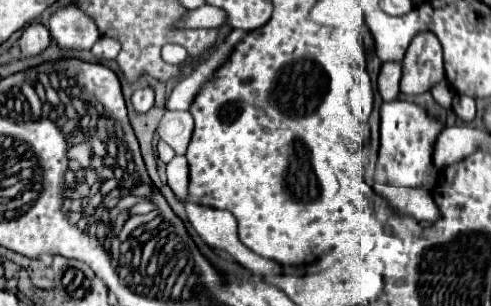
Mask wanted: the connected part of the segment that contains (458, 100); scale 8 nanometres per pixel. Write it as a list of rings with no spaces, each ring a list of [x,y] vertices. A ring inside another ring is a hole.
[[[455,96],[453,110],[463,122],[471,122],[475,118],[475,100],[469,96]]]

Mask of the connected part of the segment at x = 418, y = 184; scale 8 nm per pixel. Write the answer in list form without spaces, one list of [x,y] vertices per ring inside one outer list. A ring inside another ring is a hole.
[[[391,100],[381,106],[381,142],[375,182],[391,186],[425,188],[429,182],[429,166],[433,166],[433,148],[437,134],[445,128],[443,122],[431,118],[421,106],[409,100]]]

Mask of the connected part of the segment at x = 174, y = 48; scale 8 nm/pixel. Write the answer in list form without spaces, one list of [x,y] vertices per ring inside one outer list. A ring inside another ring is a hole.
[[[165,44],[161,50],[161,56],[169,64],[181,64],[187,58],[187,50],[183,46],[177,46],[177,44]]]

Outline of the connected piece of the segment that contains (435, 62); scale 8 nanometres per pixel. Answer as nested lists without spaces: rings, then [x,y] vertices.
[[[431,32],[417,34],[403,58],[401,92],[403,94],[423,94],[441,82],[443,74],[443,54],[439,40]]]

